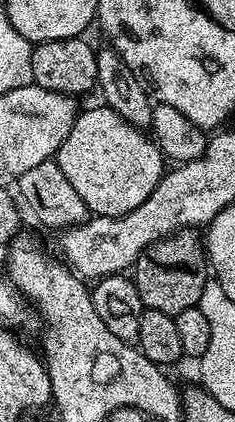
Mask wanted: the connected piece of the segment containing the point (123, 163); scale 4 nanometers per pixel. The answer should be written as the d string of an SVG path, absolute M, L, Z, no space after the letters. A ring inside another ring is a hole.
M97 105L79 113L72 132L58 149L56 161L91 215L119 218L140 208L152 196L164 173L164 159L153 138L128 124L109 106Z

